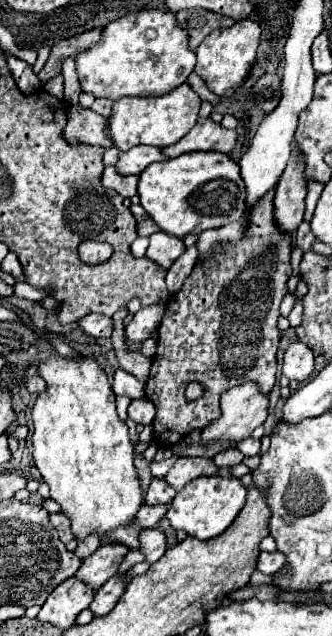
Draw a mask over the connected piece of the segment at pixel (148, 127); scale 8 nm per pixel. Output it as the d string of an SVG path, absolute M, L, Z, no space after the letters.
M183 84L181 88L175 88L173 92L157 96L157 98L121 98L113 104L107 132L113 144L121 152L127 152L129 148L137 144L165 148L179 142L195 126L199 116L199 106L201 106L201 100L191 90L189 84Z

